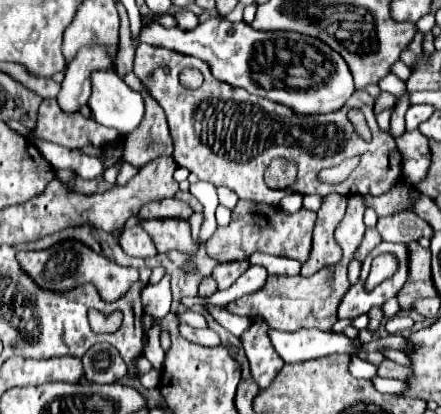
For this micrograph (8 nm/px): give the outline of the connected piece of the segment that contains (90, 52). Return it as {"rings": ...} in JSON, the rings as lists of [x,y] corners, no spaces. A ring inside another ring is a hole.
{"rings":[[[83,47],[67,65],[61,93],[57,95],[57,103],[65,113],[77,113],[83,105],[87,105],[91,93],[91,73],[97,69],[111,69],[111,59],[115,59],[115,53],[117,47]]]}

